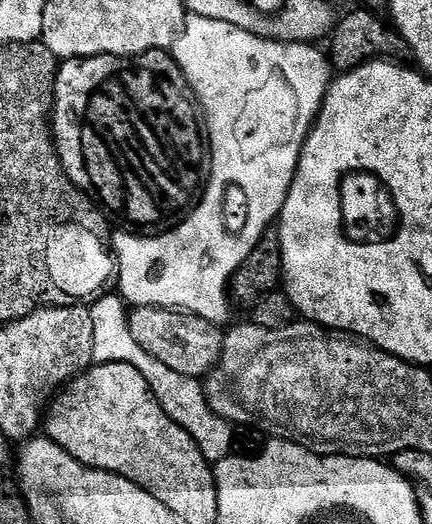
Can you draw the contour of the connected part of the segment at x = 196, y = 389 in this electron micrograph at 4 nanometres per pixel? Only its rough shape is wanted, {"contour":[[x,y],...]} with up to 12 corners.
{"contour":[[125,301],[90,308],[93,365],[134,366],[162,410],[214,466],[233,455],[233,425],[201,381],[150,358],[130,334]]}

